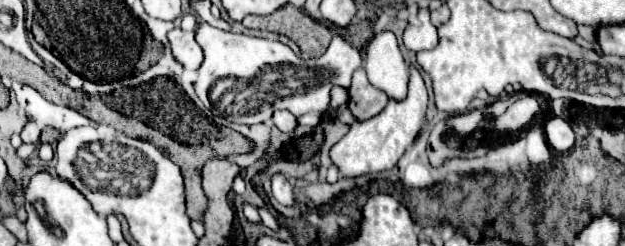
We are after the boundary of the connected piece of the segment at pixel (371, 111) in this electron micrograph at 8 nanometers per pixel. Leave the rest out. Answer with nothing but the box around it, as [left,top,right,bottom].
[349,67,387,121]

